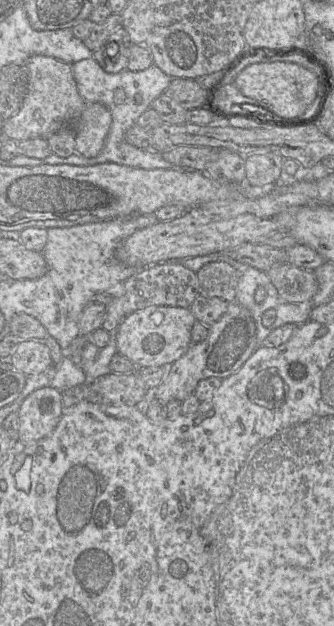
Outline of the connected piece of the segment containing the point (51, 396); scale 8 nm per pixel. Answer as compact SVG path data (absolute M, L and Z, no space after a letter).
M47 386L26 396L19 410L19 441L34 445L49 437L58 426L64 412L59 390Z

